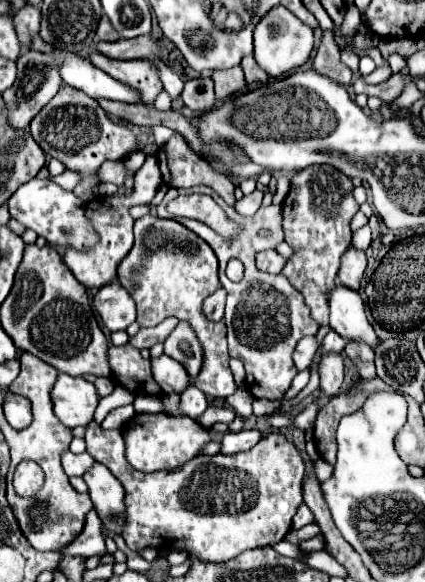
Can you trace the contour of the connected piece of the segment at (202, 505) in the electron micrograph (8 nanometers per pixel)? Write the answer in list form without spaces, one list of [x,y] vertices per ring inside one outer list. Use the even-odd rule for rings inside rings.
[[[91,421],[85,427],[87,453],[103,463],[125,487],[127,505],[127,527],[123,529],[123,539],[131,551],[153,545],[157,551],[193,551],[205,563],[221,563],[237,557],[239,553],[255,547],[271,547],[279,543],[291,529],[291,519],[303,503],[301,481],[305,475],[305,463],[299,449],[287,441],[281,433],[265,435],[255,447],[235,455],[199,455],[187,465],[173,471],[139,473],[131,469],[125,457],[125,441],[121,431],[103,429],[99,423]]]

